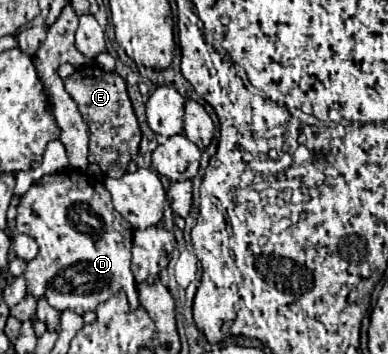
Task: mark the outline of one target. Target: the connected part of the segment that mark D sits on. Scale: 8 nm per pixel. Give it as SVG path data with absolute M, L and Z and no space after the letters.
M72 168L42 176L20 198L16 228L32 236L40 246L38 256L28 262L24 272L28 282L26 292L36 300L46 298L60 312L72 310L84 314L124 290L130 308L138 306L134 276L130 272L134 230L116 212L112 196L98 176Z

